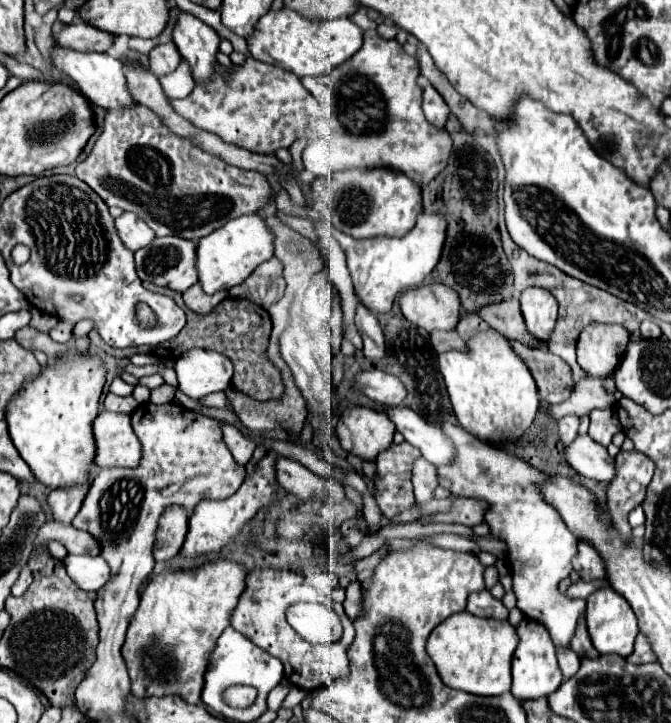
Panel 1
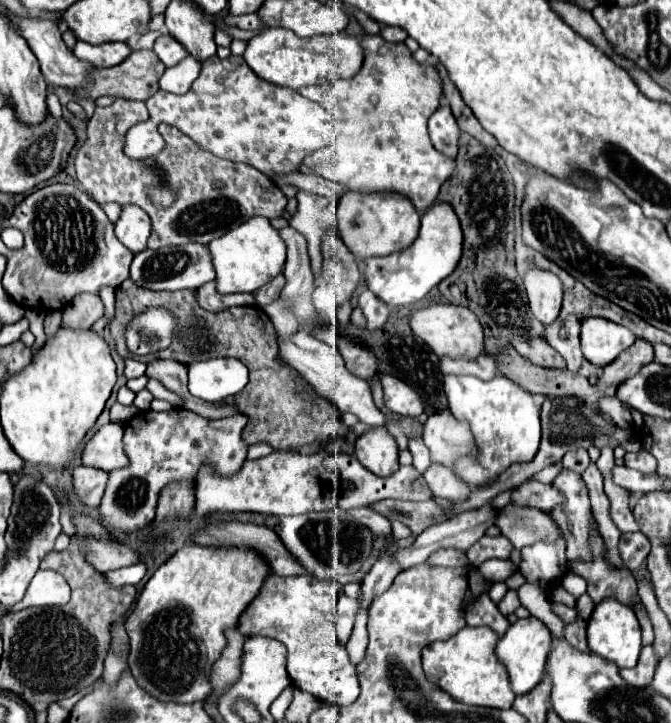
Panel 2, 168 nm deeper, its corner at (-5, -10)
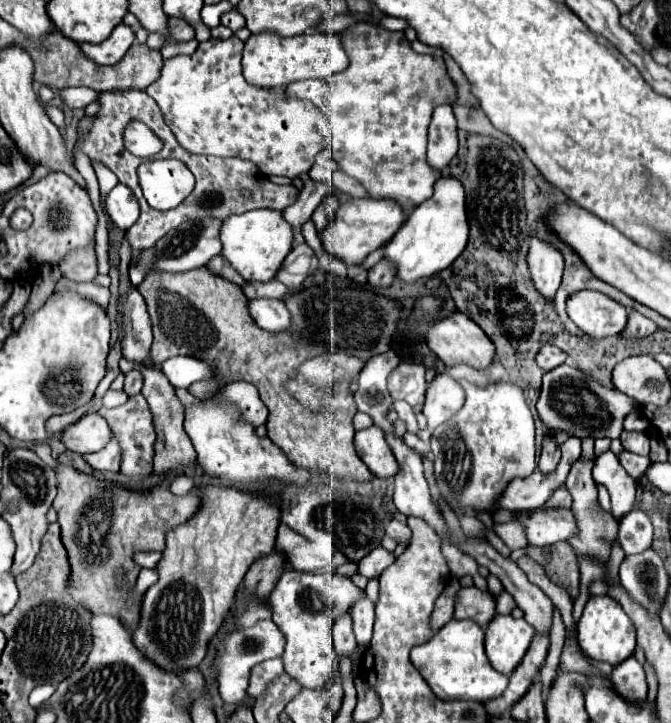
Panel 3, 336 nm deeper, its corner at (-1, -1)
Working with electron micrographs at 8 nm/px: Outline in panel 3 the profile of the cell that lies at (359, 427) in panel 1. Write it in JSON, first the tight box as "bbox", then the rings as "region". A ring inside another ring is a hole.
{"bbox":[354,425,398,477],"region":[[[372,425],[368,429],[356,431],[354,435],[354,443],[356,443],[356,451],[360,455],[360,459],[368,465],[368,469],[376,475],[376,477],[392,477],[398,471],[398,463],[394,459],[394,453],[386,441],[386,433]]]}

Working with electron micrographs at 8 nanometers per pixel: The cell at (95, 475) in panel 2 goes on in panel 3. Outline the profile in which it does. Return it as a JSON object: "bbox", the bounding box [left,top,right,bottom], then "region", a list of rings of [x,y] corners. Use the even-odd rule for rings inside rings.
{"bbox":[84,439,120,473],"region":[[[112,439],[102,451],[84,455],[84,461],[96,469],[98,473],[116,473],[120,467],[120,451],[118,451],[118,441]]]}

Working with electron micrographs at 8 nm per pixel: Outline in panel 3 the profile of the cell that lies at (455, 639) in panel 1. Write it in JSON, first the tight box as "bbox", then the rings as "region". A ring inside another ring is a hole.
{"bbox":[410,619,508,703],"region":[[[452,619],[430,641],[416,645],[410,653],[410,659],[434,695],[446,701],[464,699],[486,703],[500,697],[508,687],[508,677],[498,673],[484,653],[484,629],[470,619]]]}

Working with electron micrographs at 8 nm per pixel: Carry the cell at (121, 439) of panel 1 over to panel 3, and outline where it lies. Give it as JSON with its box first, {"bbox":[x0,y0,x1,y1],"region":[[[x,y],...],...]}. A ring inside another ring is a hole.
{"bbox":[62,413,112,455],"region":[[[98,413],[84,415],[74,425],[66,427],[64,437],[62,437],[64,445],[70,451],[76,451],[82,455],[104,449],[110,439],[112,439],[112,431],[110,431],[106,419]]]}

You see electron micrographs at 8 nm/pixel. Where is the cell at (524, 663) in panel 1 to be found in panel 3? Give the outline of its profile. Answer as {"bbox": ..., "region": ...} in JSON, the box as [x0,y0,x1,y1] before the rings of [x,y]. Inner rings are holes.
{"bbox":[486,615,534,675],"region":[[[496,615],[494,623],[486,629],[486,655],[496,671],[502,675],[512,675],[514,669],[524,659],[532,639],[534,627],[526,619],[514,619],[512,615]]]}

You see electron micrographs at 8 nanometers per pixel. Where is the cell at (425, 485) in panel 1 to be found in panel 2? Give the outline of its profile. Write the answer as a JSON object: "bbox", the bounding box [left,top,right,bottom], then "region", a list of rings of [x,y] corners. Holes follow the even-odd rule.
{"bbox":[408,440,430,472],"region":[[[408,440],[408,450],[414,456],[414,466],[418,472],[424,472],[430,464],[430,452],[422,440]]]}

